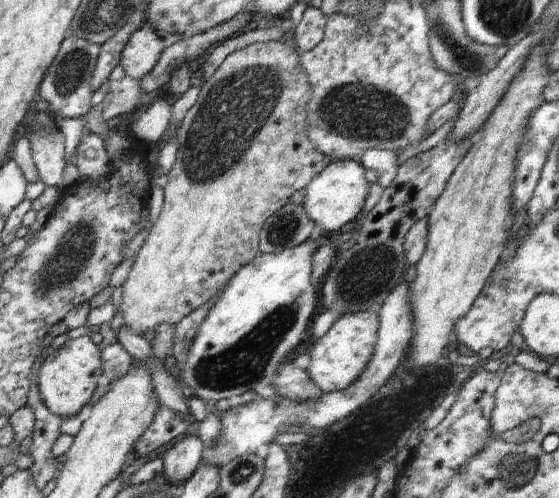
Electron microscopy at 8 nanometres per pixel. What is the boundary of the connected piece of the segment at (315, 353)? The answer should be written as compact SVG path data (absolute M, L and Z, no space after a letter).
M365 311L348 313L338 318L328 332L312 347L311 364L306 370L309 378L323 393L343 392L366 369L375 352L379 328L379 315Z

